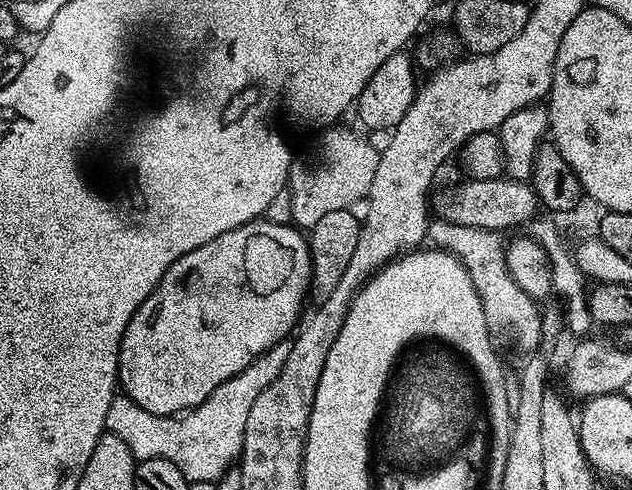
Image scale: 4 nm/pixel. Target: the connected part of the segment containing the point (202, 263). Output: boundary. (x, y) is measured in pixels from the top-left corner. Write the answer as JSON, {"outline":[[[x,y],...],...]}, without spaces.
{"outline":[[[268,217],[255,219],[253,223],[247,223],[238,229],[230,229],[230,233],[222,233],[222,237],[214,237],[214,241],[206,241],[206,245],[198,245],[198,249],[178,257],[178,261],[174,261],[174,265],[166,269],[154,293],[150,293],[150,297],[142,301],[142,305],[136,310],[134,317],[130,317],[126,325],[126,333],[122,337],[122,345],[118,353],[118,369],[120,370],[118,387],[123,394],[129,395],[142,409],[146,409],[146,413],[179,415],[190,411],[193,407],[202,405],[202,401],[206,401],[206,397],[210,397],[210,393],[214,393],[214,389],[218,389],[222,381],[242,373],[242,369],[246,369],[250,361],[262,357],[262,353],[278,345],[278,341],[289,338],[297,330],[302,319],[300,310],[304,307],[304,298],[306,300],[309,298],[312,286],[312,258],[308,252],[307,238],[295,226],[285,223],[271,223]]]}

